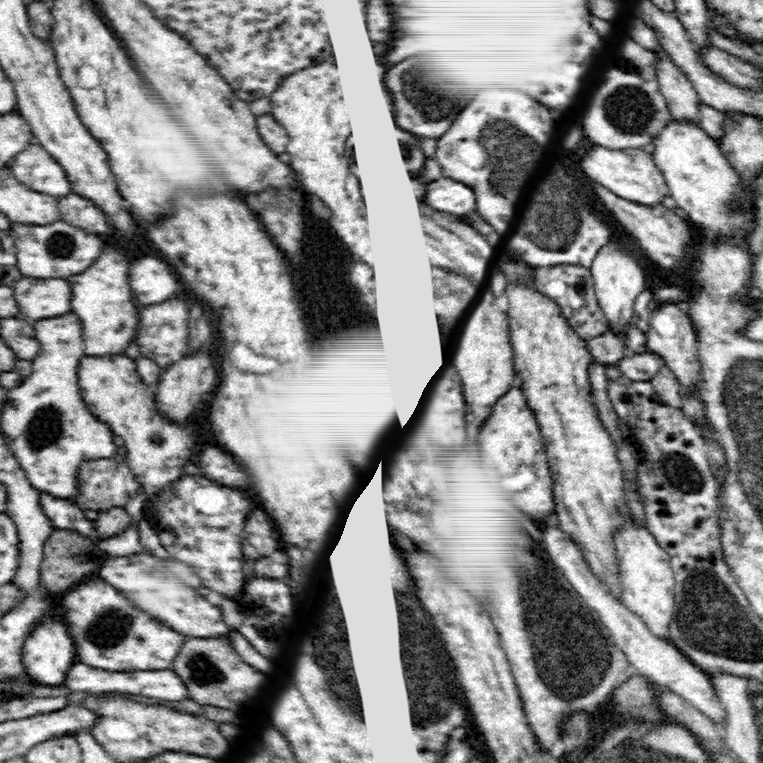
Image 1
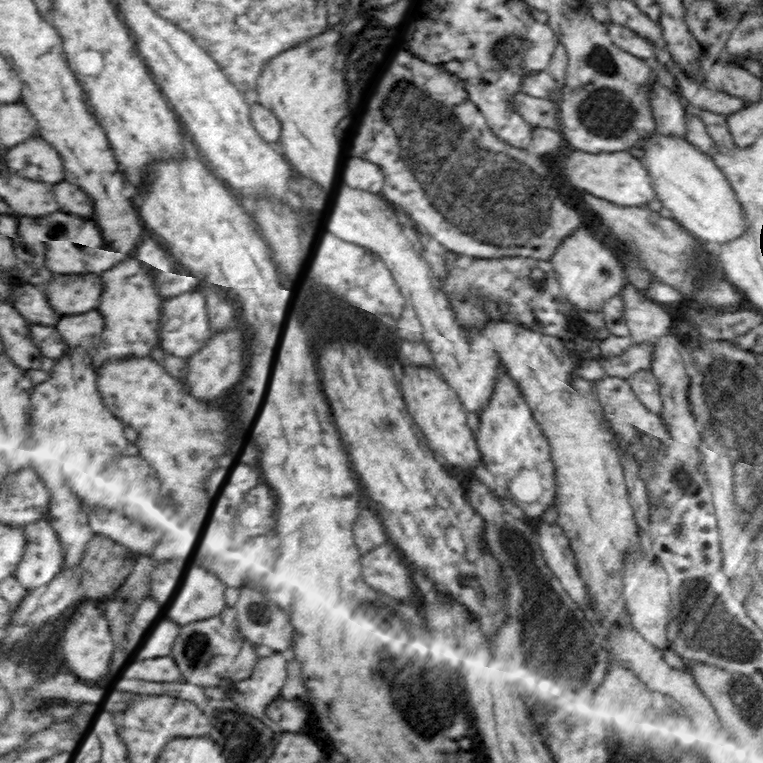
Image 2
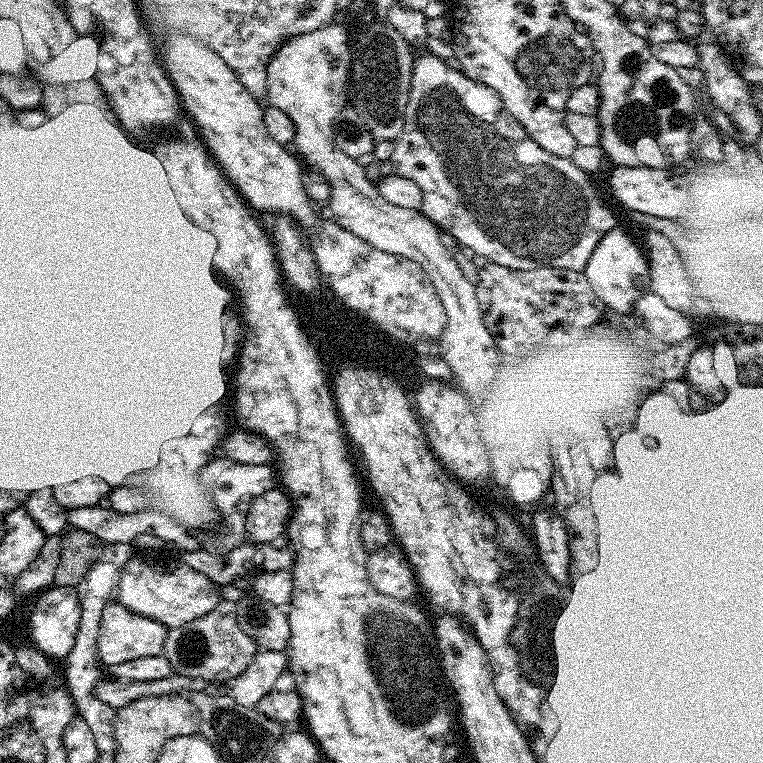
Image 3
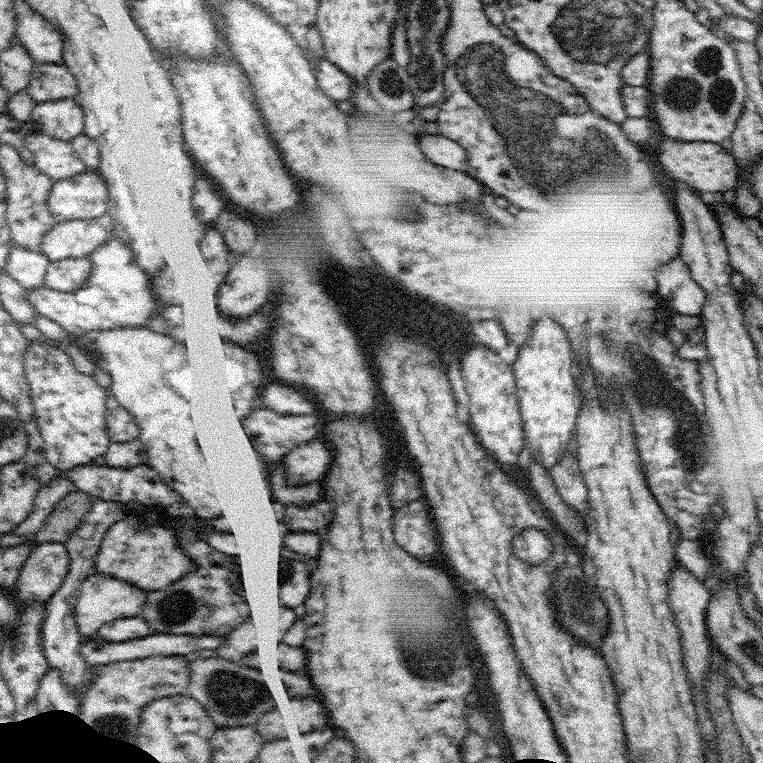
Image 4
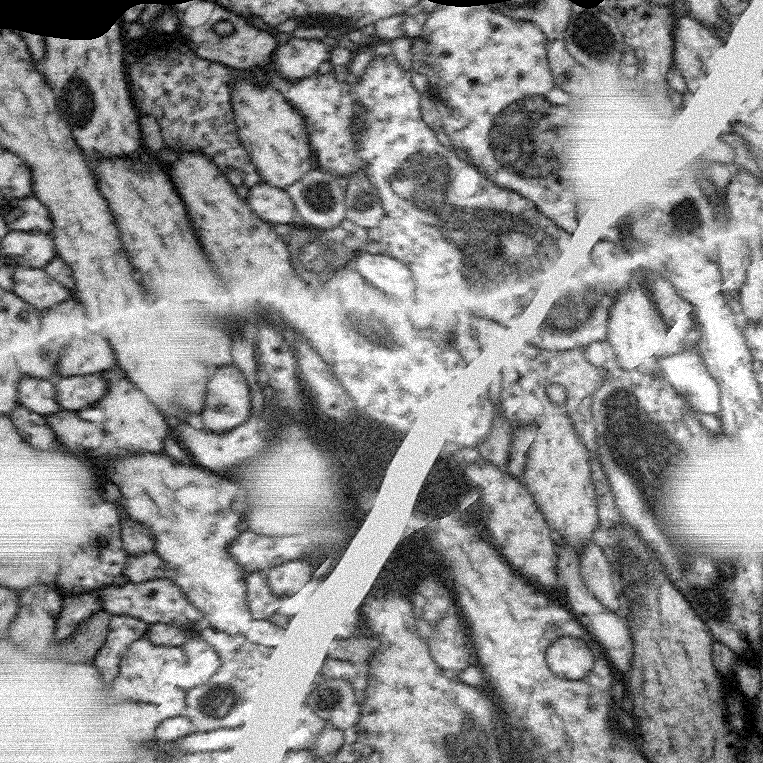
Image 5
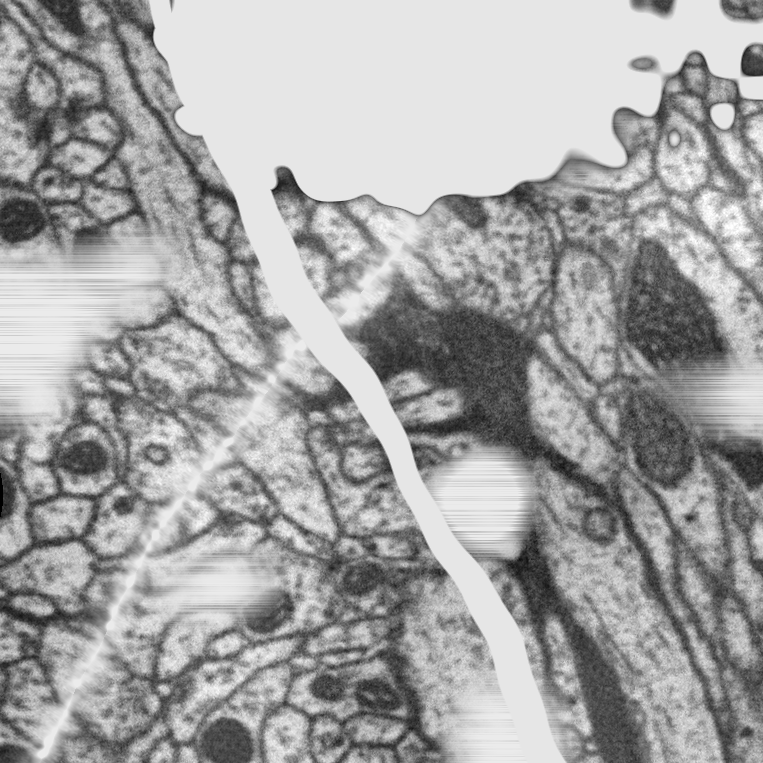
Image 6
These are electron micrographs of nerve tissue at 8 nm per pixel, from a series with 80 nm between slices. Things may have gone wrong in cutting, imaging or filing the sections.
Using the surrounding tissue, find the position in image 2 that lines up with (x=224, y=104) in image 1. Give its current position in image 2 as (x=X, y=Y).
(x=216, y=93)

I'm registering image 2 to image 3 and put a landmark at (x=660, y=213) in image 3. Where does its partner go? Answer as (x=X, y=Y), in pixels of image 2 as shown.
(x=630, y=201)

